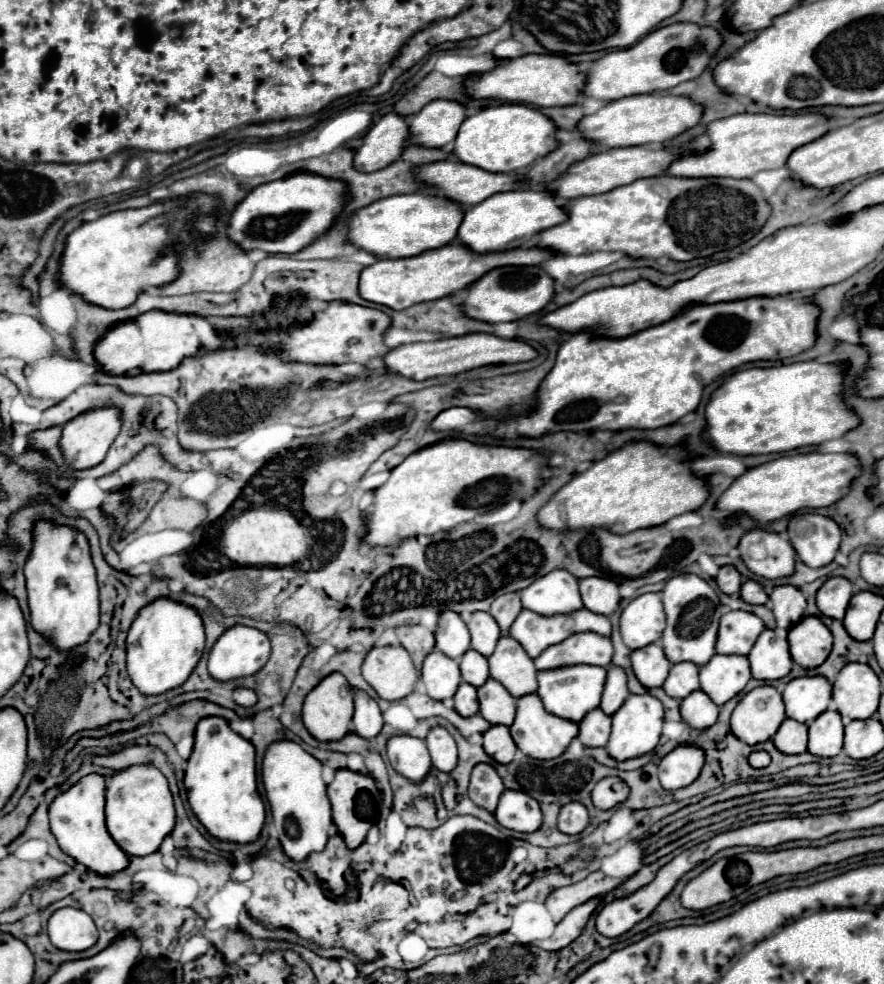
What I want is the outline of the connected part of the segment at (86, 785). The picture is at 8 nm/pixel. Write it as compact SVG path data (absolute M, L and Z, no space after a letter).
M90 773L82 777L76 785L72 785L68 791L56 795L56 799L48 807L48 815L50 815L50 829L64 853L68 853L78 863L86 865L96 873L112 875L128 865L128 855L112 841L106 829L104 791L106 791L106 777Z

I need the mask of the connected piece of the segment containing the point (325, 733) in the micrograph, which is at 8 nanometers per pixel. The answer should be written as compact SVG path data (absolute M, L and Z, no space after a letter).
M330 673L306 695L304 707L302 707L302 721L304 721L304 727L318 741L336 741L336 739L342 739L350 731L352 713L354 713L352 687L348 685L342 673Z

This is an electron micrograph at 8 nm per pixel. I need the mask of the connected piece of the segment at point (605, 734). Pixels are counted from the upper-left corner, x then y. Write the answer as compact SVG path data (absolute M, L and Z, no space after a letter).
M592 709L578 723L578 739L586 747L604 747L610 737L610 717L602 709Z

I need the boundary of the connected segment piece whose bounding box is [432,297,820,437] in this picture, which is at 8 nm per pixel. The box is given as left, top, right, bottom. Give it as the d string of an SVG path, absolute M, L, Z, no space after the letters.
M748 297L738 301L724 303L692 303L688 309L664 321L652 329L632 333L622 339L594 335L592 331L574 333L568 341L562 343L556 365L542 381L538 391L538 409L528 417L518 417L512 421L492 421L480 419L480 413L474 413L466 407L452 407L440 413L432 427L436 431L462 431L484 435L488 431L498 437L528 435L540 437L552 431L622 431L622 429L658 429L672 425L684 415L692 413L704 395L704 387L724 377L726 373L738 369L750 361L778 361L794 357L806 349L812 349L818 339L818 319L820 307L810 297Z

